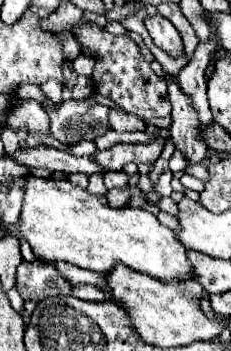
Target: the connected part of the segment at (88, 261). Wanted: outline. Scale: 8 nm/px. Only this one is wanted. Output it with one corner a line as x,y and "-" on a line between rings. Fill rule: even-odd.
29,177
25,183
25,201
23,213
19,219
19,231
29,241
35,257
45,261
67,261
81,269
109,273
117,263
127,265
133,271
141,271
145,275
153,275
155,279
189,279
189,259
185,255
185,247
177,243
175,233
169,227
163,227
159,219
147,209
117,209
107,203
105,197
91,195
87,189
81,189
65,179
37,179

